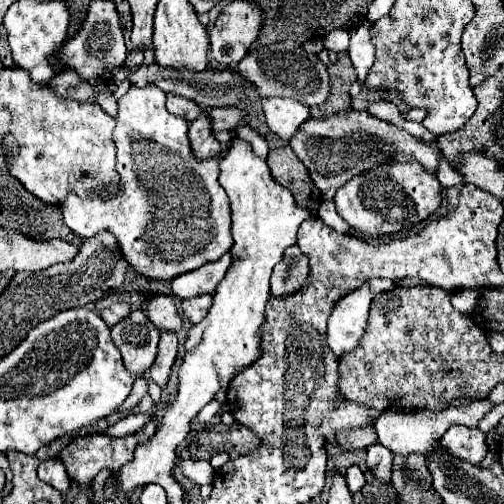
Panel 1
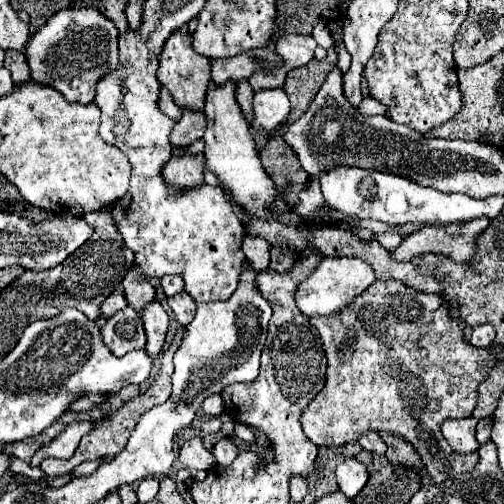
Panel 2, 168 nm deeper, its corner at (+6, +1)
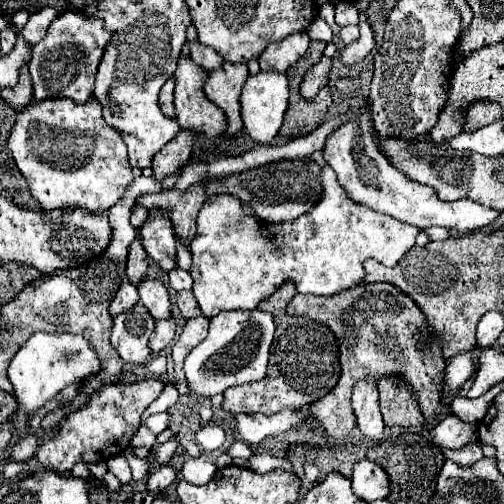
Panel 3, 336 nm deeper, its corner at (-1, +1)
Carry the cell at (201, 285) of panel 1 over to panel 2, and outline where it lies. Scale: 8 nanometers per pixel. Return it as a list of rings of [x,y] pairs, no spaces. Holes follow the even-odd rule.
[[[177,274],[163,276],[161,284],[163,284],[163,290],[165,290],[165,296],[173,296],[177,292],[183,292],[183,278],[177,276]]]

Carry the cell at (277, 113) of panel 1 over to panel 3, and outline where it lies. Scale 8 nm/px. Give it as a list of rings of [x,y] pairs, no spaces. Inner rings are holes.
[[[258,72],[256,76],[250,76],[242,88],[240,96],[242,104],[242,122],[246,134],[256,144],[268,144],[278,134],[286,108],[288,108],[288,80],[280,72]]]

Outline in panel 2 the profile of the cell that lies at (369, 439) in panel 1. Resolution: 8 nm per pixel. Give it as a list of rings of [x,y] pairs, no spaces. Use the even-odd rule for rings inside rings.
[[[397,280],[373,282],[339,314],[311,316],[309,322],[319,330],[329,360],[325,388],[309,402],[301,416],[303,432],[309,440],[313,440],[313,444],[343,446],[347,442],[355,442],[365,430],[387,430],[399,432],[417,448],[423,464],[437,484],[443,484],[453,474],[473,470],[473,466],[479,462],[478,452],[453,452],[445,442],[440,428],[447,418],[471,416],[477,404],[477,386],[481,378],[489,374],[489,366],[497,364],[497,350],[493,350],[493,346],[469,346],[463,340],[461,328],[451,320],[449,308],[439,296],[417,292]]]

